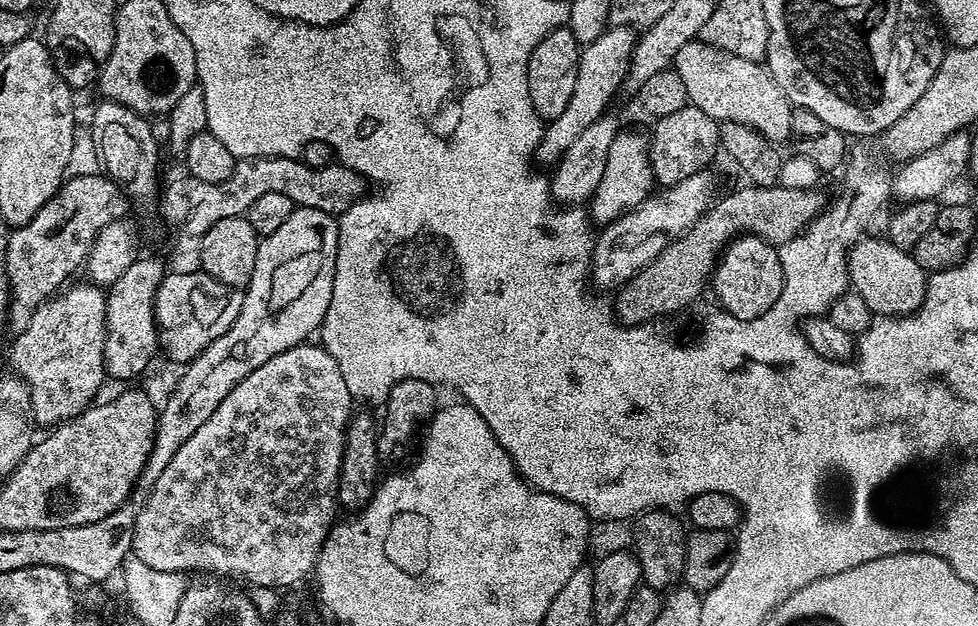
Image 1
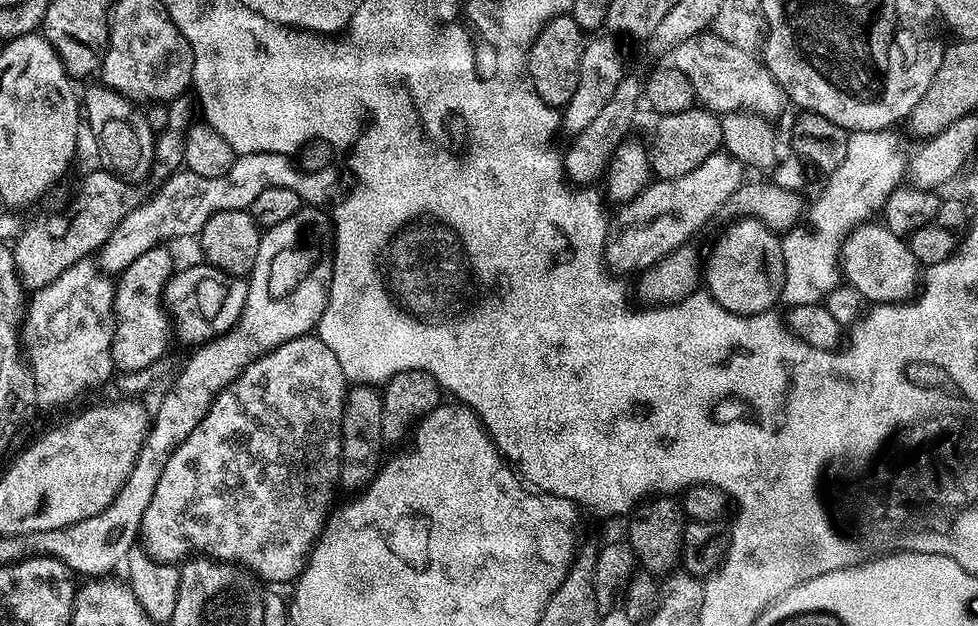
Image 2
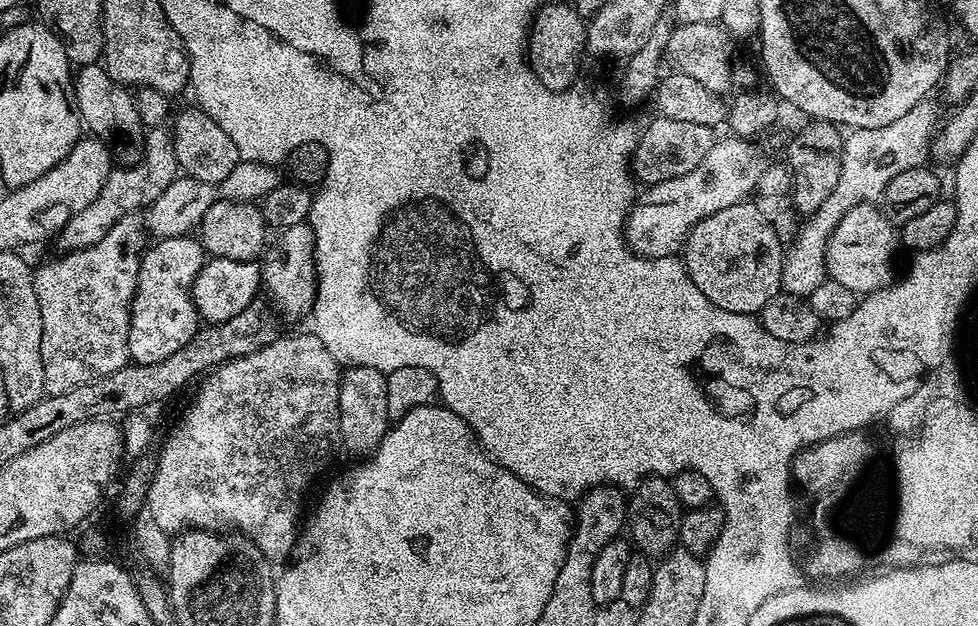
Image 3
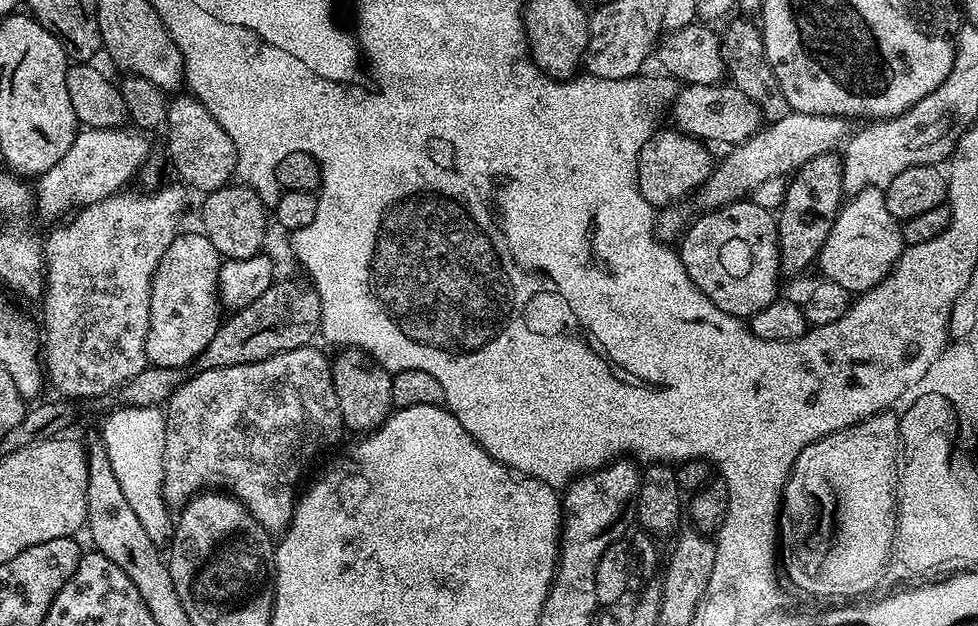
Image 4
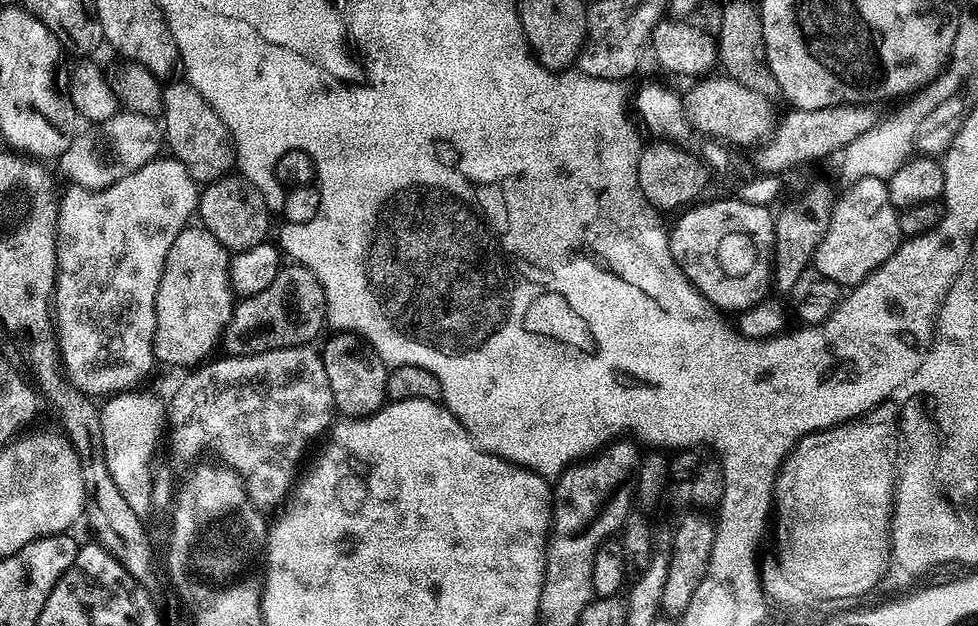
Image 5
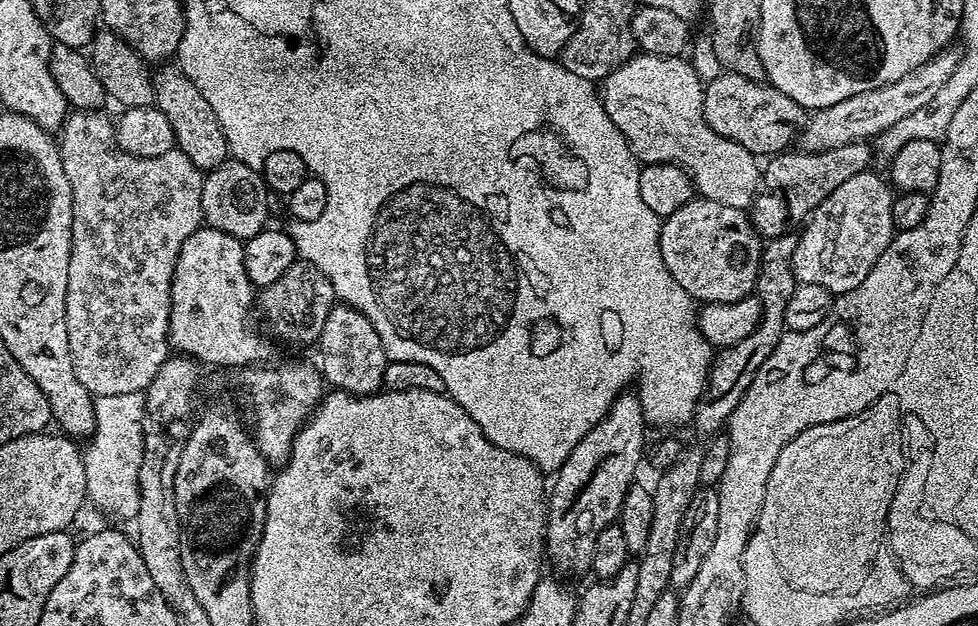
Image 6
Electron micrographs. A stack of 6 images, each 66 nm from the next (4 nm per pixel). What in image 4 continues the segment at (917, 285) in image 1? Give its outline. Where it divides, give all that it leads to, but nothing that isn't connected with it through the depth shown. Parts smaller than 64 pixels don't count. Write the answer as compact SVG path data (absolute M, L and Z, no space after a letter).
M867 188L855 193L841 207L826 242L820 248L818 267L824 271L823 279L838 282L838 286L850 294L869 292L892 273L905 247L901 221L886 210L883 191Z

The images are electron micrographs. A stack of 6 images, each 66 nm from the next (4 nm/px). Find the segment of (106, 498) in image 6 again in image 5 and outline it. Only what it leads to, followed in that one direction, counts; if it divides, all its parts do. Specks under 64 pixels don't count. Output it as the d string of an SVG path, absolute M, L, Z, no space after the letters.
M140 391L117 392L115 396L107 397L100 408L100 421L104 458L114 486L118 486L118 491L122 498L126 498L130 510L144 518L153 509L152 455L156 452L156 439L160 436L160 418L162 420L166 412L150 393Z

